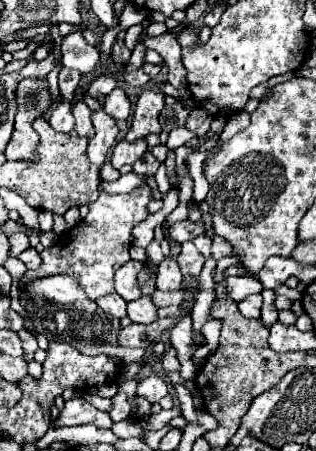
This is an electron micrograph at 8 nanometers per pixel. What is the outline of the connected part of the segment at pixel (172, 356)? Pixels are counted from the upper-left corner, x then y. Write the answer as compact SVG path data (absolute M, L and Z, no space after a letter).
M169 348L163 356L163 370L165 372L179 372L179 368L181 368L181 364L177 360L177 354L175 354L173 348Z

